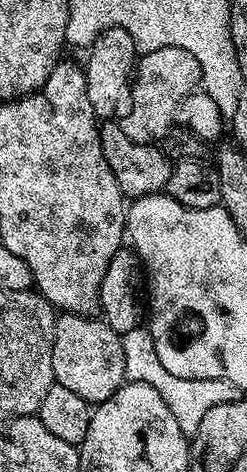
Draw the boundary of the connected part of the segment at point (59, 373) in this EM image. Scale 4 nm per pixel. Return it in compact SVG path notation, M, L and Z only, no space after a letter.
M60 313L55 320L55 335L53 336L53 376L58 385L69 388L69 392L77 392L77 396L81 396L81 400L92 404L109 400L109 396L113 396L113 392L117 392L123 387L127 377L122 337L117 332L113 332L113 328L109 328L106 322L98 317Z

